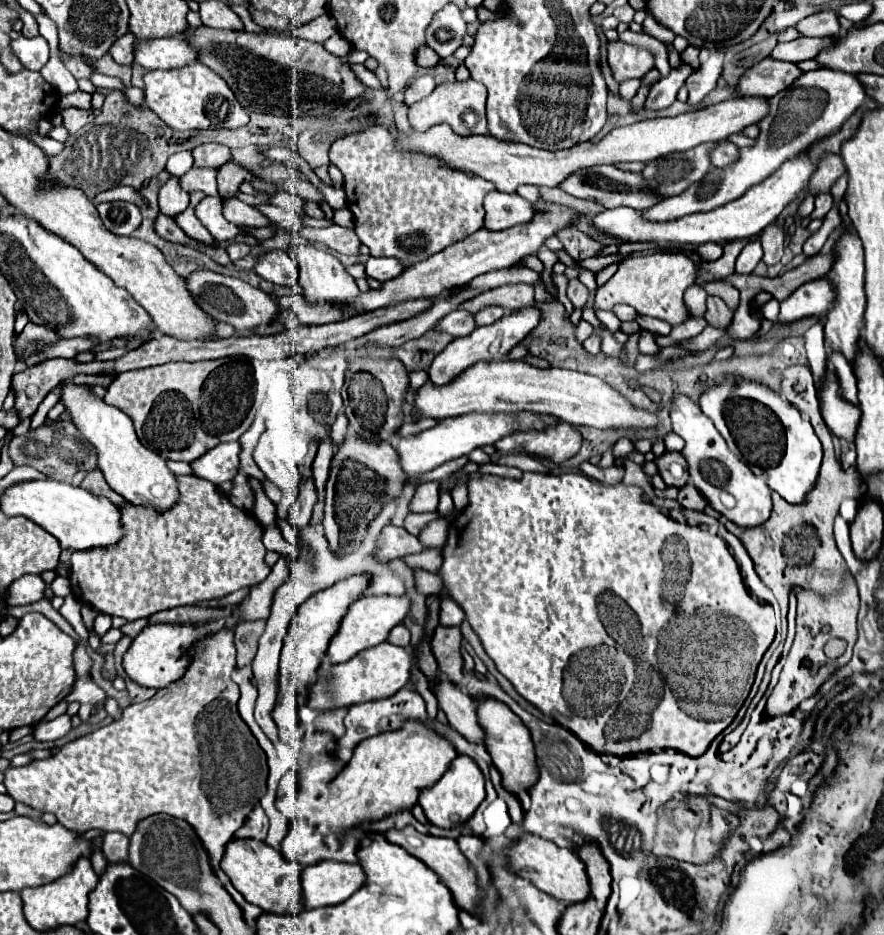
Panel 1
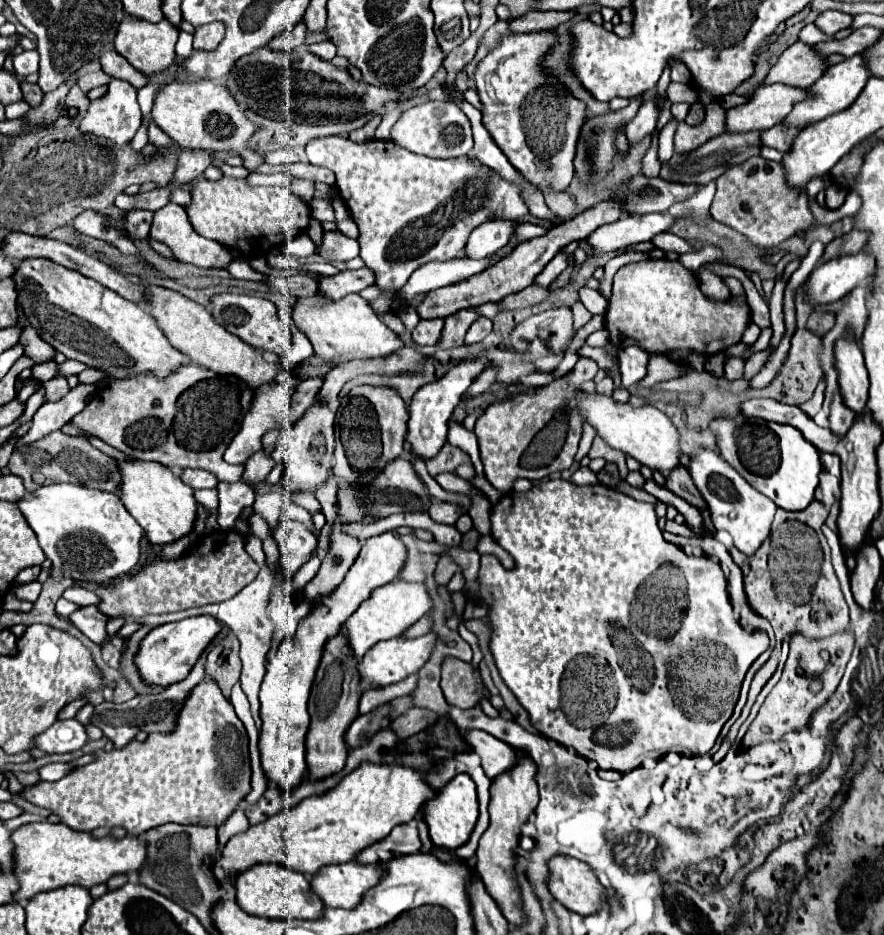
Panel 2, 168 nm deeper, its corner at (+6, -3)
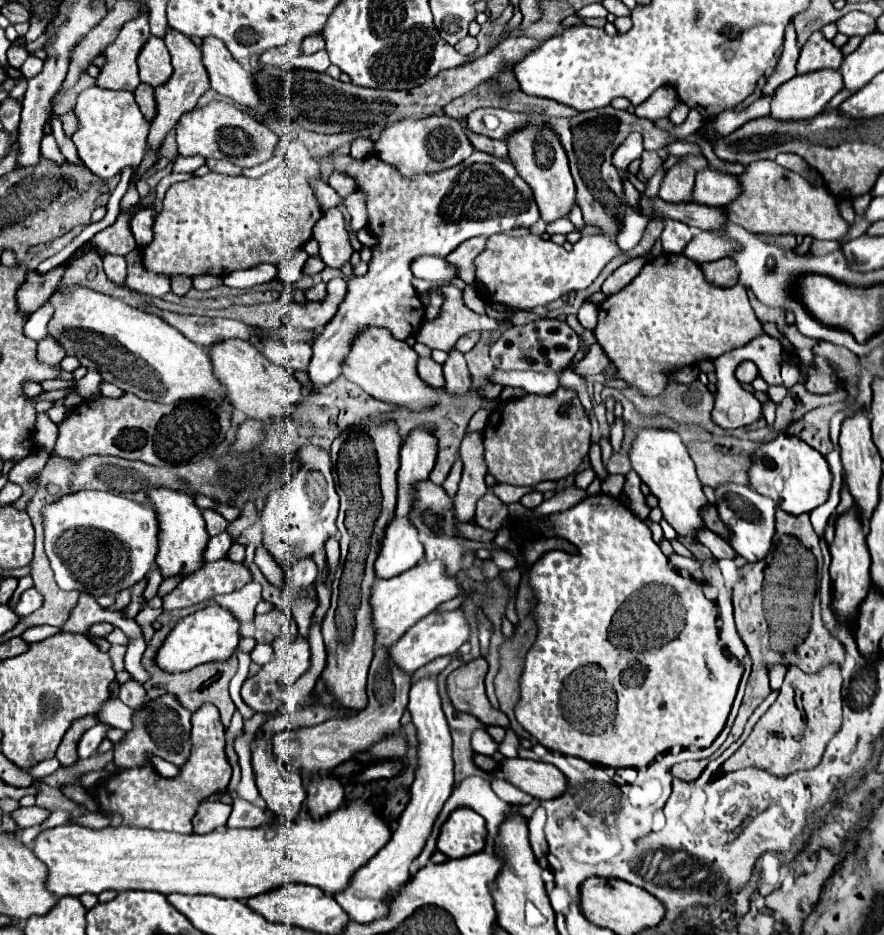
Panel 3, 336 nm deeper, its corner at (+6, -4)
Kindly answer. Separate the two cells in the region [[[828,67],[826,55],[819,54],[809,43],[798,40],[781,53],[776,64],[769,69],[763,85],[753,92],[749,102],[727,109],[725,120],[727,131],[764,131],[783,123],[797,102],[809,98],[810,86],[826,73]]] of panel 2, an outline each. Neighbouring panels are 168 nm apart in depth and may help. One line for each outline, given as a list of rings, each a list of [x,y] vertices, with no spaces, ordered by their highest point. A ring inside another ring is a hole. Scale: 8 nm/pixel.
[[[798,40],[781,53],[776,64],[769,69],[763,85],[779,83],[809,89],[828,67],[826,55],[819,54],[809,43]]]
[[[787,84],[759,86],[749,102],[727,109],[725,124],[727,131],[751,132],[773,128],[789,116],[797,102],[809,98],[809,89]]]

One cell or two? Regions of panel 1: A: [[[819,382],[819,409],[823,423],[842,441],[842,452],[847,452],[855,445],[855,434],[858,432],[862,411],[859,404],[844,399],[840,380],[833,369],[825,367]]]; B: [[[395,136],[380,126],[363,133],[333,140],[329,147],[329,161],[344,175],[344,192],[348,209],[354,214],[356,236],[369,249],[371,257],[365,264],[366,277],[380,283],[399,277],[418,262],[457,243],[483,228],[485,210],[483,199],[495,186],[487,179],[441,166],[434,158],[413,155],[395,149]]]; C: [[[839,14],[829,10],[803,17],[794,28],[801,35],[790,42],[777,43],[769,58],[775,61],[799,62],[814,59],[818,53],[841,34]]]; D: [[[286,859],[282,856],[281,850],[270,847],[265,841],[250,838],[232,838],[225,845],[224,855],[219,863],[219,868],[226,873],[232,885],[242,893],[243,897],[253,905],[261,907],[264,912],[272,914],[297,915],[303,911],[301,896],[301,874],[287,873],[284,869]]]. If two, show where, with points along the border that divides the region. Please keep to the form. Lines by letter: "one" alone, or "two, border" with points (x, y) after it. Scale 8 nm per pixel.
A: one
B: two, border (371, 257), (392, 256), (408, 266)
C: two, border (801, 36), (829, 36), (832, 38)
D: one

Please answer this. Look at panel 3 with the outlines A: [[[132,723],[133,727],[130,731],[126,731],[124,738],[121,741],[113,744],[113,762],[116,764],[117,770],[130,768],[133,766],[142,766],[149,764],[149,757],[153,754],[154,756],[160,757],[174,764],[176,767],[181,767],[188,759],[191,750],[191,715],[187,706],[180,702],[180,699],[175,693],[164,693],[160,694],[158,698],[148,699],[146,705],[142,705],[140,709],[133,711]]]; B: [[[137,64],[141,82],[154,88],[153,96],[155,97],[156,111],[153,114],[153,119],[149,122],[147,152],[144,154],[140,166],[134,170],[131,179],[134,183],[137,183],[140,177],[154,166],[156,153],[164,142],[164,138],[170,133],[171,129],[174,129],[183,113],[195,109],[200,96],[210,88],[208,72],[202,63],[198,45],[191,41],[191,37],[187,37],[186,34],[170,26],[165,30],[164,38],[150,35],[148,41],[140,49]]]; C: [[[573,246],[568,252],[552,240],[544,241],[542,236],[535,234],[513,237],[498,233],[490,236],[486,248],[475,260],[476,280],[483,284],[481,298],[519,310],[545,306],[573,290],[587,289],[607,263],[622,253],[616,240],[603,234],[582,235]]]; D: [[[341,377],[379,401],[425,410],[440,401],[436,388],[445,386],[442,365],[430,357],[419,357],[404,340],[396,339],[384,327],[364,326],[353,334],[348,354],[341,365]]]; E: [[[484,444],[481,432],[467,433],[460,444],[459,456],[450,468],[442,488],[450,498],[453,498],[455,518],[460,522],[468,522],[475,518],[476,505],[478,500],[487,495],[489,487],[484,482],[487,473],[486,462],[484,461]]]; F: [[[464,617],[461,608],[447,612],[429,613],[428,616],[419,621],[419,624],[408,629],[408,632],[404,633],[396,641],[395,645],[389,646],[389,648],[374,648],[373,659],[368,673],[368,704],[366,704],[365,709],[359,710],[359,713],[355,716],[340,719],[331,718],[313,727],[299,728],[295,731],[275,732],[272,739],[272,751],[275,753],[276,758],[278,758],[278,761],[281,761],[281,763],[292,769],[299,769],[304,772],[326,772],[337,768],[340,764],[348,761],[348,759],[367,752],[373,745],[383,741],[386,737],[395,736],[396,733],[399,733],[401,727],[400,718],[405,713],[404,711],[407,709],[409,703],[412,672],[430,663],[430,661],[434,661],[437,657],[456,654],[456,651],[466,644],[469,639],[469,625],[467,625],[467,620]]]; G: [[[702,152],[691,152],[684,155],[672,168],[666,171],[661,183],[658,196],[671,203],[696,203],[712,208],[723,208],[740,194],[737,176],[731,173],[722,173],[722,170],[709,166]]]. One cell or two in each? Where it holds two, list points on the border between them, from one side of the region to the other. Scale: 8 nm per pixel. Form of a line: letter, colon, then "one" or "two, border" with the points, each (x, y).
A: one
B: two, border (163, 38), (163, 43), (170, 55), (172, 72), (161, 85), (157, 85), (154, 88)
C: one
D: two, border (419, 357), (416, 362), (417, 374), (434, 389)
E: two, border (458, 456), (462, 462), (462, 469), (454, 497)
F: two, border (387, 648), (388, 659), (403, 672), (411, 673)
G: two, border (708, 166), (706, 165), (701, 168), (694, 175), (690, 194), (691, 201)

